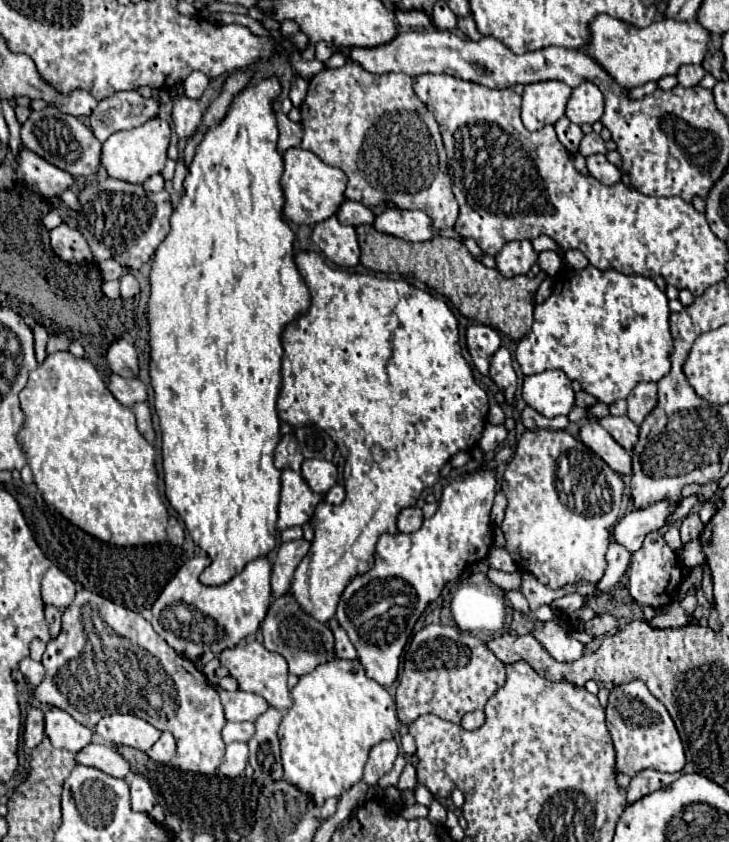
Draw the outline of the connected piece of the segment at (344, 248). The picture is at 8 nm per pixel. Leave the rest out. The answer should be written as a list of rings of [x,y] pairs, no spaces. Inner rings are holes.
[[[336,216],[316,224],[312,240],[336,266],[352,268],[358,264],[360,248],[356,240],[356,230],[352,226],[342,226]]]

